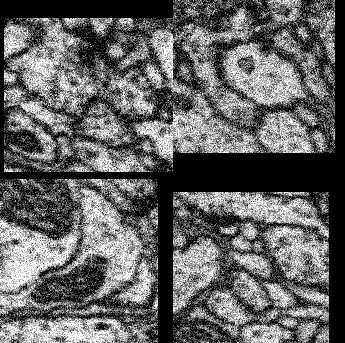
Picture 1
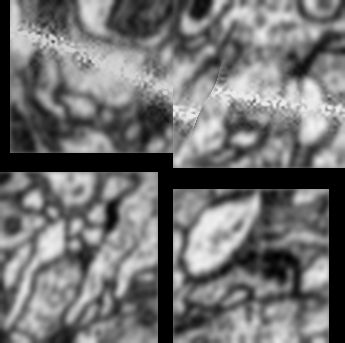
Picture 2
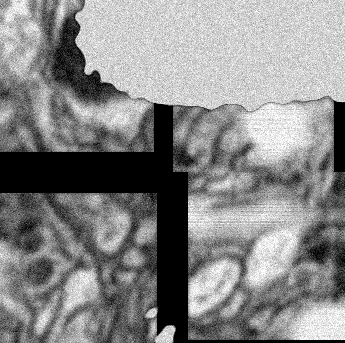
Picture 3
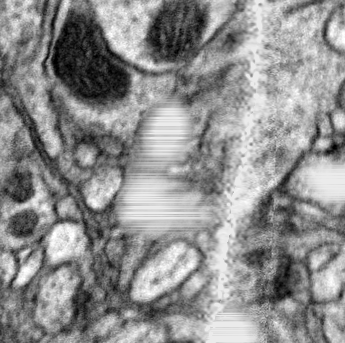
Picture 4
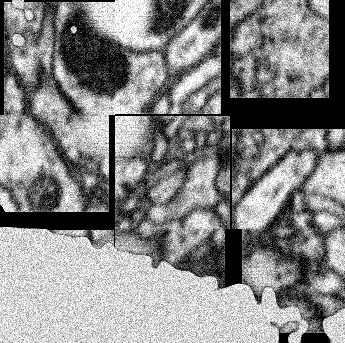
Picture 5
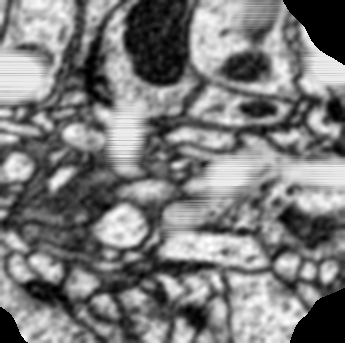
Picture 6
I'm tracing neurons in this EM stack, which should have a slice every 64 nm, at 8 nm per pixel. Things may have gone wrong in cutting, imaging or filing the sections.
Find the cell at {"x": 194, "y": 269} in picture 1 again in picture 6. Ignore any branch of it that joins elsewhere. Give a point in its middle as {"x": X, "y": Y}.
{"x": 87, "y": 141}

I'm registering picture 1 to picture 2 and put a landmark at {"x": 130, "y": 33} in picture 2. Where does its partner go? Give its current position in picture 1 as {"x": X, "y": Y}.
{"x": 71, "y": 210}

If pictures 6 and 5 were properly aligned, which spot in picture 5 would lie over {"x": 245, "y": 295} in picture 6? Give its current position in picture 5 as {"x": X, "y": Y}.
{"x": 332, "y": 189}

